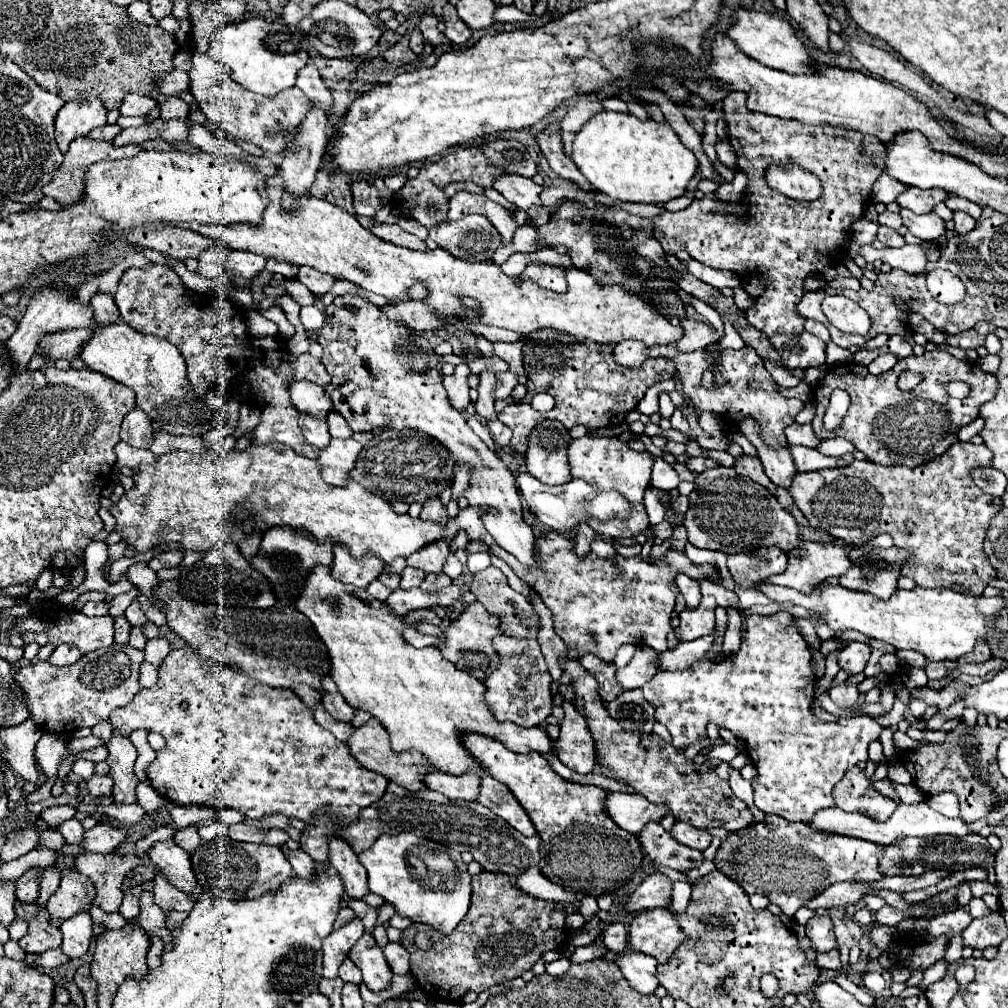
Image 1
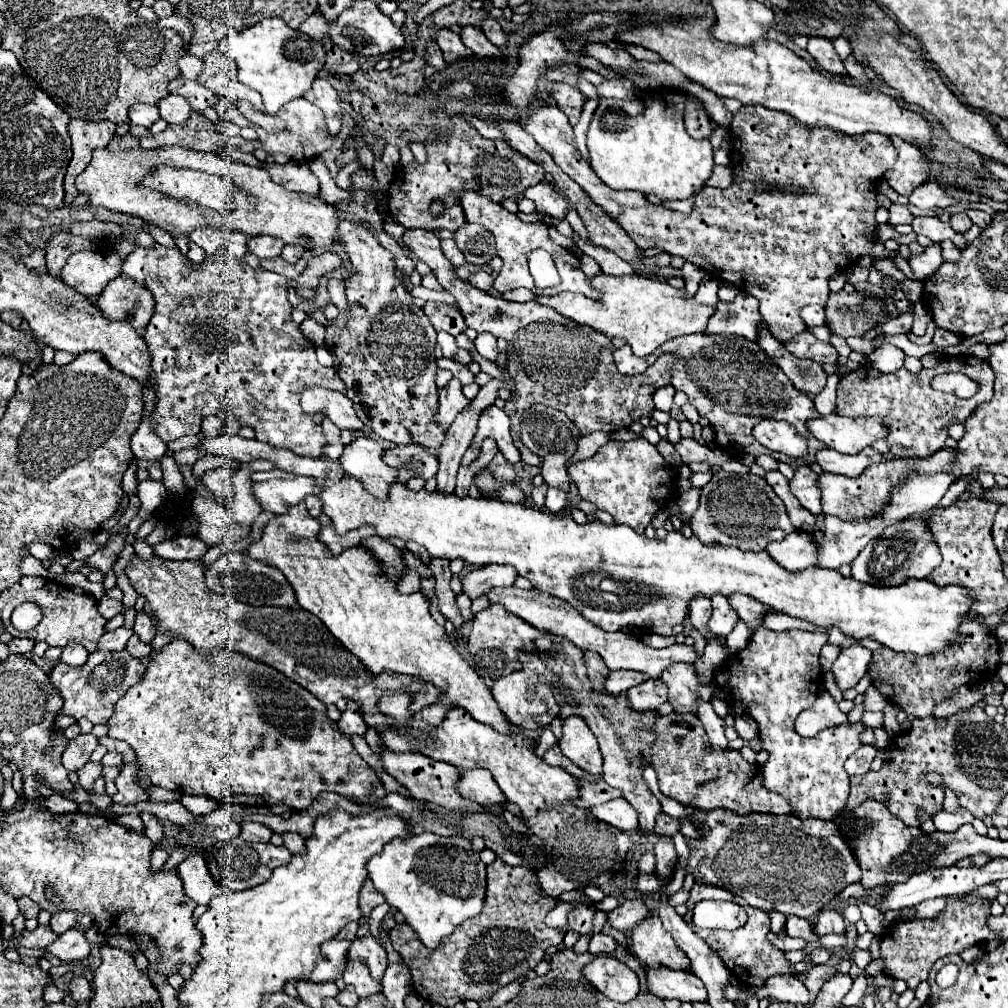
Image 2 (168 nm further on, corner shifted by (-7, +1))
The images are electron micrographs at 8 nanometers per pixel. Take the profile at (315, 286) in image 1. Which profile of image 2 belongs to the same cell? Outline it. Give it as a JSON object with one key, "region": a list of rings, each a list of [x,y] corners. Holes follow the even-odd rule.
{"region":[[[330,280],[328,292],[330,292],[330,298],[332,298],[334,306],[336,306],[340,312],[346,312],[346,308],[348,308],[344,290],[346,290],[346,288],[344,288],[344,282],[340,282],[340,280]]]}

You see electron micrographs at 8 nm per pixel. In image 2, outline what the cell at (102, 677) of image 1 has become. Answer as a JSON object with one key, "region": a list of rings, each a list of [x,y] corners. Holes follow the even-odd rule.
{"region":[[[126,650],[122,652],[92,652],[88,662],[80,668],[58,664],[50,672],[52,684],[60,690],[64,698],[64,708],[60,714],[68,714],[78,718],[88,718],[92,724],[106,724],[108,718],[114,714],[114,704],[124,692],[138,684],[140,678],[144,676],[146,666],[138,660],[132,658]]]}

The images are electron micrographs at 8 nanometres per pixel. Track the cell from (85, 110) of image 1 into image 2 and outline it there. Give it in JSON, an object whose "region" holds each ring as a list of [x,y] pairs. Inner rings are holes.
{"region":[[[110,120],[106,122],[70,122],[68,126],[70,136],[72,136],[72,150],[74,156],[70,160],[66,178],[64,178],[64,204],[72,204],[72,200],[78,196],[76,190],[76,176],[84,172],[84,168],[88,166],[88,162],[92,160],[92,150],[96,148],[106,148],[114,136],[116,126],[112,126]]]}

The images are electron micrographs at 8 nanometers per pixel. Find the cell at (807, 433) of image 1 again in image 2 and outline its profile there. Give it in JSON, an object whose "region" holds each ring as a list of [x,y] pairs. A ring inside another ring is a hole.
{"region":[[[838,414],[808,420],[810,432],[828,448],[844,454],[858,454],[872,442],[888,436],[882,418],[844,418]]]}

